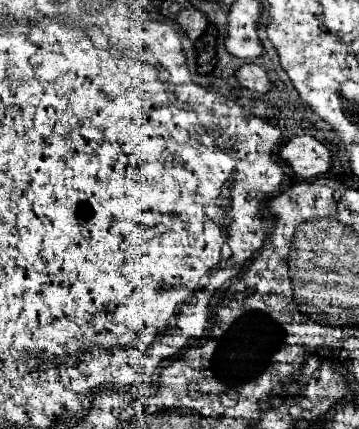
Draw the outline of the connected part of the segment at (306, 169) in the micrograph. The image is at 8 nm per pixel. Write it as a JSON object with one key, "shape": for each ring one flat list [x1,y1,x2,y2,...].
{"shape":[[312,136,282,137,282,148,278,148,278,158,286,160,286,169,291,167,297,178,308,179,322,176,332,166,330,150]]}

